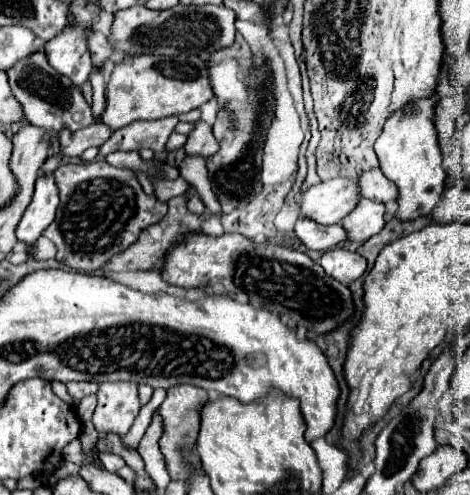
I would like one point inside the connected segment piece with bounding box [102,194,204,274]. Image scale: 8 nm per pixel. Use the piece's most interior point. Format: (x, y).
(145, 253)

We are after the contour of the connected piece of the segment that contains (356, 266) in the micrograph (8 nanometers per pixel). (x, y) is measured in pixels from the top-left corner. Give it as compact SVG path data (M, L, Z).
M334 248L334 250L328 250L322 254L320 266L334 280L338 280L342 284L350 284L366 272L366 258L362 258L356 252L348 252L344 248Z

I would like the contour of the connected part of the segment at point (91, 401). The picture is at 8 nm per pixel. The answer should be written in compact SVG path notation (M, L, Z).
M94 394L84 396L84 398L80 400L80 404L78 404L78 414L80 414L80 416L92 416L94 408L96 408L96 396L94 396Z

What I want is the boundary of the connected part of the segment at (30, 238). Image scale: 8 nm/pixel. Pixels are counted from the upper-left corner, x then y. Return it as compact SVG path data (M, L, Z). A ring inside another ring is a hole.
M42 174L36 180L36 190L32 202L22 214L16 228L16 236L24 244L34 244L38 236L52 224L58 206L58 186L54 174Z

